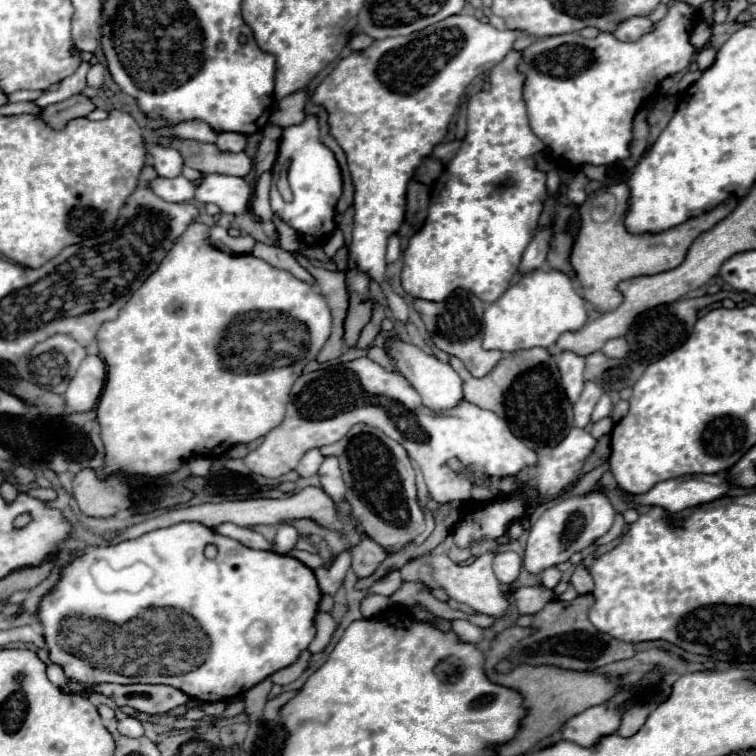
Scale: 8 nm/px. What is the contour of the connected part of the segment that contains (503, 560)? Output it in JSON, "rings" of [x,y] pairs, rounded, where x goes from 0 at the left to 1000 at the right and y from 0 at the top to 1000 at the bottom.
{"rings":[[[681,729],[657,731],[652,739],[652,755],[655,755],[657,766],[668,774],[673,774],[676,769],[684,766],[687,753],[689,753],[689,737]]]}

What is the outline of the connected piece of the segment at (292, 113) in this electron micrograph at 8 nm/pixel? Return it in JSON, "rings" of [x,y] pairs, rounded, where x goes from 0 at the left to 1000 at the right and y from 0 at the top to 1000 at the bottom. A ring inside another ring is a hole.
{"rings":[[[393,120],[388,126],[374,128],[366,136],[364,147],[358,149],[356,165],[372,168],[372,171],[380,171],[380,168],[388,168],[388,165],[398,165],[401,157],[403,157],[403,149],[401,149],[403,131],[406,131],[406,123],[403,120]]]}

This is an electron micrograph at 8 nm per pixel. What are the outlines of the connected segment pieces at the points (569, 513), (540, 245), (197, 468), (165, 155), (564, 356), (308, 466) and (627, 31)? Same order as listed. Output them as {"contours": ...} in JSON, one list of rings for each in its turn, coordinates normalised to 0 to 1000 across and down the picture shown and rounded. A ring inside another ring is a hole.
{"contours":[[[[776,652],[776,655],[758,655],[758,657],[737,660],[702,694],[692,750],[700,758],[710,761],[726,750],[753,742],[758,731],[776,726],[795,708],[800,708],[811,694],[811,684],[813,684],[813,673],[806,665],[806,660],[800,657],[800,652]]],[[[716,303],[700,321],[700,327],[692,335],[687,361],[694,364],[694,358],[708,358],[721,351],[721,340],[726,332],[726,316],[729,316],[729,303]]],[[[253,604],[247,610],[250,620],[253,620],[253,628],[261,628],[261,631],[271,631],[276,626],[276,618],[279,618],[279,610],[274,604]]],[[[192,189],[192,194],[194,194],[194,200],[202,210],[202,221],[205,221],[210,234],[234,234],[234,231],[239,231],[242,210],[239,210],[237,200],[218,197],[218,194],[202,192],[202,189]]],[[[739,467],[739,478],[737,478],[739,493],[742,493],[742,509],[747,512],[750,528],[753,533],[761,533],[771,517],[771,485],[774,485],[774,475],[761,470],[761,467]]],[[[411,594],[411,597],[406,597],[403,602],[401,602],[401,607],[396,610],[396,615],[393,615],[393,626],[398,628],[398,631],[411,631],[411,628],[417,628],[419,623],[422,623],[422,615],[427,612],[427,602],[422,599],[422,594]]],[[[835,22],[827,30],[821,30],[811,46],[821,54],[843,54],[848,52],[848,46],[853,46],[853,41],[864,41],[864,28],[856,22]]]]}

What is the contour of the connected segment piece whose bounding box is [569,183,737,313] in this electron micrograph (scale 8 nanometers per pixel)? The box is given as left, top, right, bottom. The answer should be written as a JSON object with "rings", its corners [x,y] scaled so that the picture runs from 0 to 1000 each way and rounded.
{"rings":[[[816,242],[816,245],[800,247],[798,253],[787,255],[787,261],[782,261],[782,263],[795,266],[798,258],[813,261],[813,269],[816,269],[813,282],[808,284],[806,292],[787,295],[782,290],[784,269],[763,271],[763,279],[769,284],[769,300],[761,311],[758,329],[753,337],[755,353],[763,361],[763,372],[769,377],[771,396],[779,403],[784,403],[784,409],[792,414],[806,414],[821,403],[821,388],[816,385],[816,374],[821,374],[827,369],[848,366],[848,364],[869,364],[874,358],[885,358],[885,356],[893,356],[896,351],[901,351],[917,316],[922,316],[922,311],[927,311],[927,306],[938,306],[938,300],[943,300],[948,292],[959,290],[975,271],[975,261],[964,261],[962,263],[964,269],[959,266],[959,269],[948,271],[946,276],[940,276],[925,287],[917,287],[885,306],[877,306],[869,311],[835,311],[824,300],[824,287],[827,287],[829,263],[832,263],[832,247],[827,242]]]}

